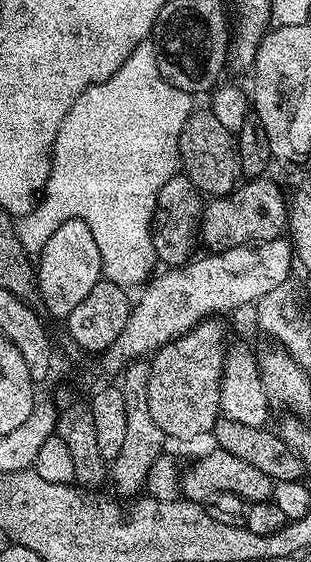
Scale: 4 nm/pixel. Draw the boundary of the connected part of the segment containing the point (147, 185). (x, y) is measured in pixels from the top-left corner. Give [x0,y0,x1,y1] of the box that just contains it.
[16,42,195,290]

